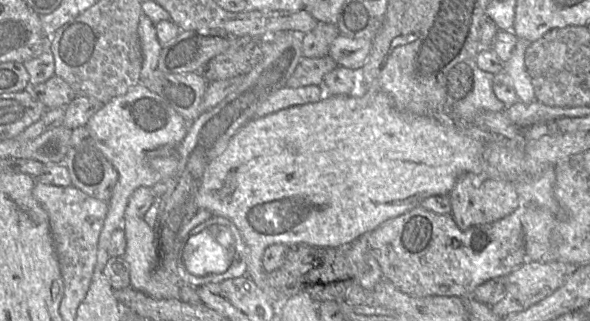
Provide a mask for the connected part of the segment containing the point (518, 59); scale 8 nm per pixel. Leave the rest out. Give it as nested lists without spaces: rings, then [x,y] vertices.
[[[517,39],[511,57],[504,63],[504,71],[511,79],[520,102],[531,103],[536,100],[531,79],[525,68],[525,51],[532,42]]]

